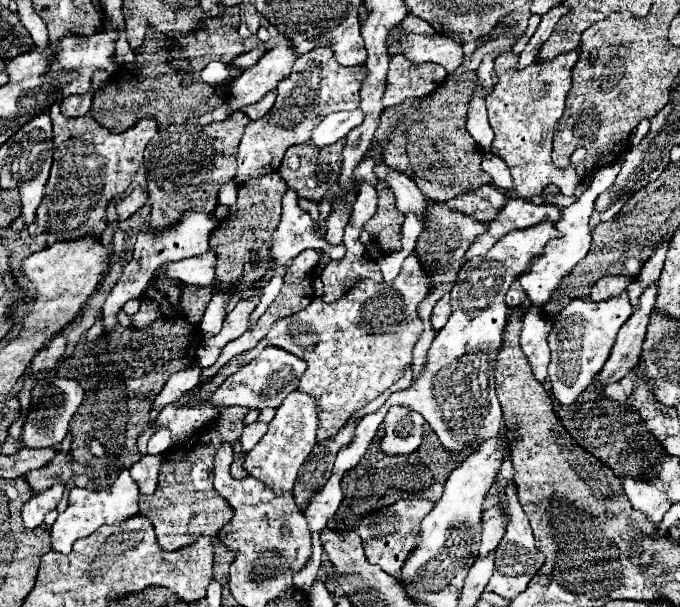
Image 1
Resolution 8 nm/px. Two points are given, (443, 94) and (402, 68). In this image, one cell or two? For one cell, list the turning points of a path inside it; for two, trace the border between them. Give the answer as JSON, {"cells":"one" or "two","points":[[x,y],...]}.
{"cells":"two","points":[[385,106],[399,105],[408,99],[425,97],[432,93],[449,74]]}

